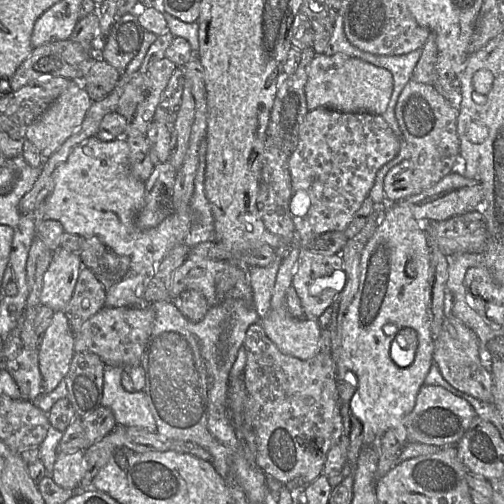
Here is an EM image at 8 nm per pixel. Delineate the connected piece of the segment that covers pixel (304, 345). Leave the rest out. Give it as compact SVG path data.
M290 247L287 251L278 252L282 254L282 261L277 272L270 308L268 313L261 319L261 325L266 336L283 354L300 360L311 359L320 352L319 341L322 327L318 320L295 318L287 305L287 292L292 285L300 249L298 247Z

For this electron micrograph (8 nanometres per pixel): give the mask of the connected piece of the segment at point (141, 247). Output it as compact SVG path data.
M92 136L77 145L67 160L53 172L54 188L45 201L44 217L45 220L59 221L67 233L77 234L80 237L97 237L108 249L130 258L131 273L151 279L165 256L175 246L186 242L191 229L192 214L190 207L178 209L154 228L147 230L139 228L136 218L145 203L146 183L132 174L129 155L128 142L124 137L104 142Z

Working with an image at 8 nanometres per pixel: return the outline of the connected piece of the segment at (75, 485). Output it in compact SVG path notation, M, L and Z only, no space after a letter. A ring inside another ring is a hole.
M84 450L73 453L58 452L51 477L64 489L80 489L81 480L85 474Z

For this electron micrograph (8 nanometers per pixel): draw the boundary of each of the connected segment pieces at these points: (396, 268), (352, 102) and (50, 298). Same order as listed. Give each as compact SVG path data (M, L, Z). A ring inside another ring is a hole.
M396 204L388 206L374 234L363 249L359 288L344 317L341 352L335 364L337 391L339 382L343 382L347 372L352 372L356 376L357 385L349 407L362 424L363 444L365 445L372 445L387 431L393 431L397 442L401 445L407 443L404 420L413 410L417 394L425 384L425 378L433 365L434 338L425 305L430 262L429 239L424 231L423 223L417 221L408 208ZM404 328L416 331L418 344L413 362L407 367L400 367L390 356L390 345L397 333Z
M324 53L316 54L308 66L307 76L305 96L309 111L330 108L343 113L368 112L382 115L388 107L393 92L393 77L388 70L342 53L330 56Z
M62 247L53 251L43 277L40 304L50 307L54 312L63 311L72 297L82 266L78 253Z

